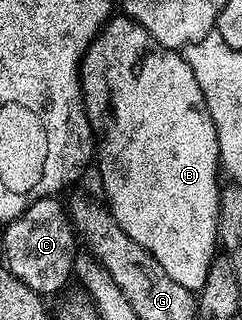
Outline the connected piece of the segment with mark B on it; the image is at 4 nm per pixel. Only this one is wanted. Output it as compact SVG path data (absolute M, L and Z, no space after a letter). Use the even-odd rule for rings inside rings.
M119 16L109 17L105 22L104 27L96 33L96 39L88 46L88 51L85 52L84 58L80 61L80 94L84 97L84 111L92 125L92 132L95 141L98 143L98 162L100 158L100 178L104 181L104 194L106 205L112 211L114 220L122 228L122 232L126 232L126 236L130 236L130 240L134 240L134 244L142 244L142 248L146 248L146 252L150 252L150 256L154 256L154 260L158 260L158 264L162 264L162 268L166 268L166 273L173 276L178 276L178 280L182 280L182 284L190 284L197 288L203 288L204 285L212 278L210 276L210 264L212 259L218 254L218 235L220 232L220 191L222 189L222 167L220 165L220 149L218 148L218 132L214 126L214 120L210 116L210 112L206 108L206 100L202 96L202 88L198 88L198 79L194 76L194 68L190 68L190 64L184 59L183 53L179 50L171 50L162 44L158 44L158 40L154 40L154 36L150 36L150 32L146 32L146 28L142 28L130 17Z

